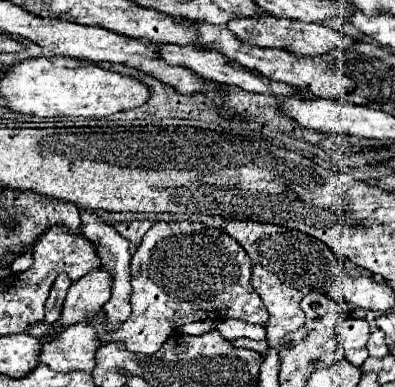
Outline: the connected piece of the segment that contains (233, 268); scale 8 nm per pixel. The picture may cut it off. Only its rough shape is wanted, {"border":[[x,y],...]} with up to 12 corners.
{"border":[[156,222],[132,316],[102,342],[152,356],[178,328],[266,326],[252,260],[220,228]]}

